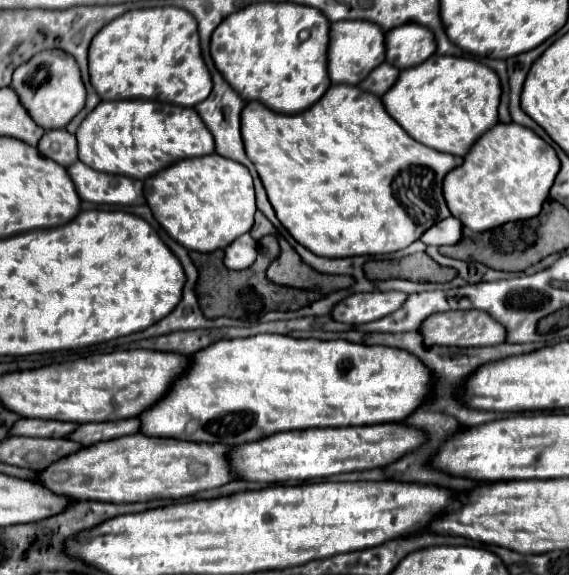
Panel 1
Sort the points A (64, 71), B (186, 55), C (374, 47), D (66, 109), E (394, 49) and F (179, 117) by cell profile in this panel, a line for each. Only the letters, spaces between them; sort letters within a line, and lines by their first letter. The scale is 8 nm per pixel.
A D
B
C
E
F

